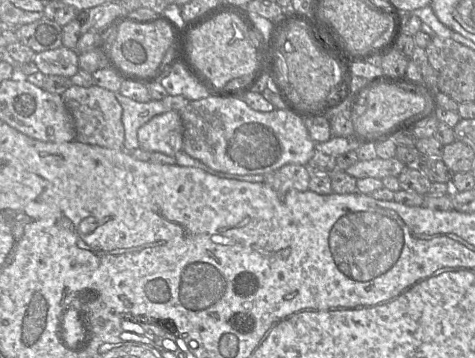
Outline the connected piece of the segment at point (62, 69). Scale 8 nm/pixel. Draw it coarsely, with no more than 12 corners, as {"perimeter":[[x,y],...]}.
{"perimeter":[[64,46],[35,53],[44,75],[71,78],[78,53]]}

